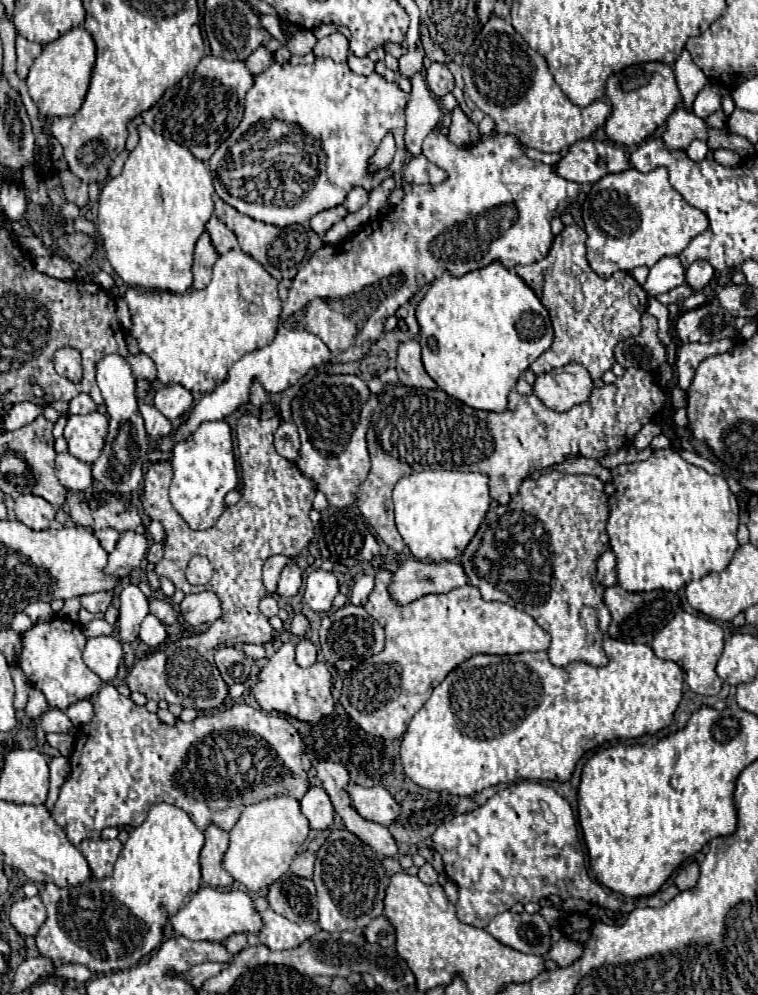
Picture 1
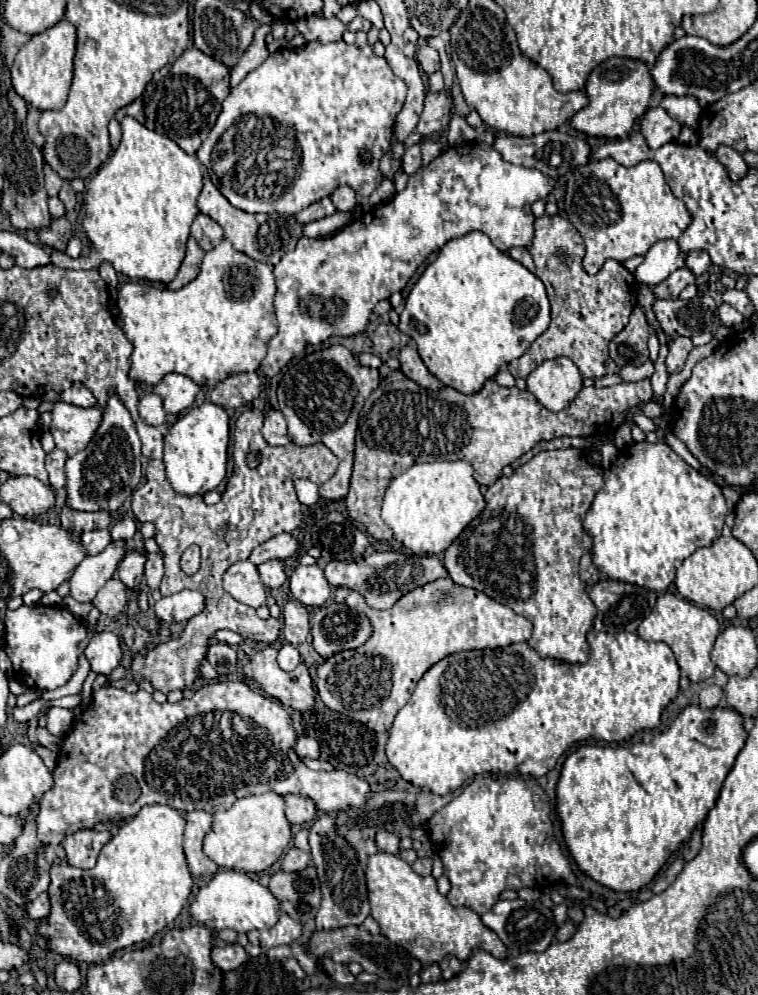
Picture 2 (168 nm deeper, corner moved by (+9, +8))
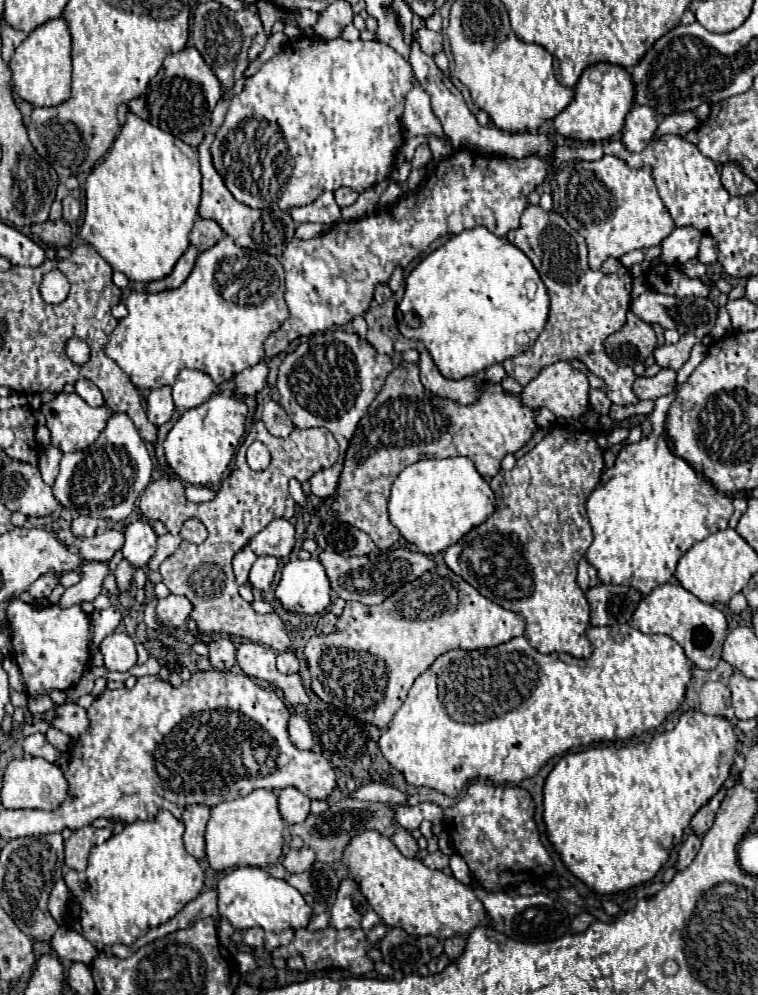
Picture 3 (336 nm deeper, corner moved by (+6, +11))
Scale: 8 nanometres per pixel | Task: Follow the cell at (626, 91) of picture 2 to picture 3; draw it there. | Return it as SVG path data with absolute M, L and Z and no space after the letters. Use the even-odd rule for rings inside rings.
M595 63L591 67L587 67L575 87L575 97L573 101L567 105L565 111L561 111L555 117L555 127L557 133L563 137L571 137L571 139L581 139L581 141L603 141L603 139L611 139L615 135L619 135L625 127L625 115L629 113L629 109L635 103L635 81L631 77L631 73L621 67L621 65L611 65L611 63Z

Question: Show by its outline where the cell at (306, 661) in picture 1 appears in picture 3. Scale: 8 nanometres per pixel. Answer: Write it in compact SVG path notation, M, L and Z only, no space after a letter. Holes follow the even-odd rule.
M289 649L281 651L277 655L277 669L281 673L297 673L299 671L299 659L297 659L297 655L293 651L289 651Z

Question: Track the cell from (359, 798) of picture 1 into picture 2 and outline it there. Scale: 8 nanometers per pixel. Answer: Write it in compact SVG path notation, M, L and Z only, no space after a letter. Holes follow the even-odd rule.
M242 680L206 684L198 688L192 698L182 698L176 704L158 704L152 694L144 690L130 694L106 684L96 690L92 704L82 712L72 732L62 742L58 764L54 768L54 788L42 796L40 812L36 816L36 834L44 844L58 844L64 836L82 828L92 828L98 822L128 820L146 804L166 804L178 812L206 810L214 814L216 810L230 808L236 798L264 794L264 790L272 790L280 796L308 796L322 812L360 808L368 800L370 786L366 780L342 770L310 770L296 756L295 742L292 720L280 702L250 690ZM128 774L134 776L140 786L140 796L134 804L120 802L114 794L118 778Z

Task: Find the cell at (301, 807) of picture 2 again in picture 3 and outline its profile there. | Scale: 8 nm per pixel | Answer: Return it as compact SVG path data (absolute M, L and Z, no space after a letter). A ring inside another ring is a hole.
M287 787L279 791L279 811L289 825L303 823L309 815L309 805L311 805L311 799L299 793L297 789Z

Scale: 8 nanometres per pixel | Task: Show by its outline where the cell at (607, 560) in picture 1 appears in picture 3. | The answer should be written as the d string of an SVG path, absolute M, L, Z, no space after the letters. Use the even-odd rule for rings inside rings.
M581 559L581 561L579 561L579 575L577 575L577 583L579 583L579 587L581 587L583 591L587 591L587 589L591 589L591 587L599 585L597 571L595 571L595 569L585 561L585 559Z

